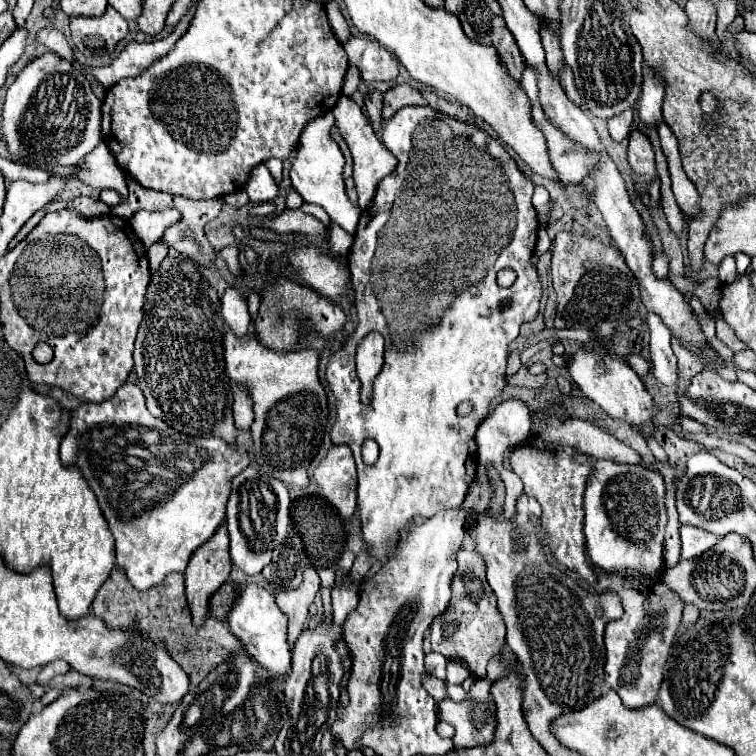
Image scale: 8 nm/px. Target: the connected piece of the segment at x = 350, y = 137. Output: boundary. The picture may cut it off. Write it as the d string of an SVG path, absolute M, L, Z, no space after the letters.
M342 95L334 107L334 117L336 117L336 125L352 153L354 159L354 183L356 183L356 191L358 191L358 207L364 211L368 209L374 193L376 193L376 185L380 183L380 179L384 179L386 175L394 173L398 161L396 157L384 147L384 143L380 139L376 139L372 125L368 121L368 117L362 113L360 105L356 105L350 97Z

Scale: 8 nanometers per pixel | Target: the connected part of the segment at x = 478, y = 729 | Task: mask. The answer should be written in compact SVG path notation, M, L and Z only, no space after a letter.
M474 679L464 703L444 699L438 703L438 715L454 727L454 749L470 749L476 745L488 745L494 735L496 717L494 701L490 699L492 681Z

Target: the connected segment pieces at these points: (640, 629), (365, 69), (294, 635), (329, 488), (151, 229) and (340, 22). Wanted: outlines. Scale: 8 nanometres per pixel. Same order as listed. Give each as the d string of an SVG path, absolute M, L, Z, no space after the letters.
M598 571L598 585L592 587L594 593L604 593L604 591L616 591L622 601L624 601L624 617L610 621L606 625L606 683L612 687L622 703L630 709L638 707L648 707L658 703L658 689L662 685L662 669L668 659L672 639L680 627L682 619L682 607L684 603L676 593L656 597L654 593L650 595L640 595L638 591L632 591L624 585L622 577L606 575Z
M350 37L342 43L352 65L360 69L366 83L370 81L394 81L398 75L398 61L380 43L366 37Z
M312 565L304 569L304 581L298 589L282 589L276 593L276 603L288 617L288 641L294 645L304 631L308 619L308 607L312 605L320 589L320 577Z
M336 445L326 459L316 467L314 479L324 497L340 511L342 517L352 517L356 511L356 463L350 447Z
M174 207L164 209L164 211L140 209L138 213L134 213L130 223L132 223L136 235L140 237L140 241L144 243L144 247L150 247L152 243L160 241L160 237L164 235L164 229L174 225L178 219L180 219L180 213Z
M328 1L328 5L326 5L326 13L328 13L328 21L330 21L330 27L332 27L332 31L336 33L336 37L338 37L340 41L346 41L346 39L350 37L350 29L348 29L348 25L346 25L342 13L340 13L338 3Z

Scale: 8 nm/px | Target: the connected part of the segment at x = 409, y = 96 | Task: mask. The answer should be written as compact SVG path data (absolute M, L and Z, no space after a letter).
M408 83L396 85L392 89L388 89L384 93L384 107L382 107L382 117L390 119L398 109L408 107L408 105L428 105L426 99L420 95L420 91L416 91L414 87L410 87Z

